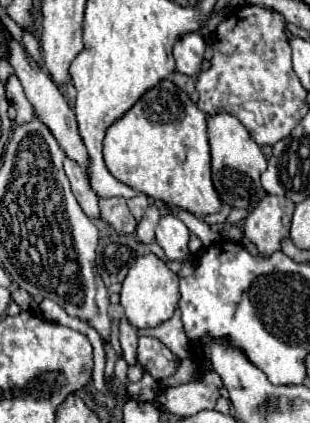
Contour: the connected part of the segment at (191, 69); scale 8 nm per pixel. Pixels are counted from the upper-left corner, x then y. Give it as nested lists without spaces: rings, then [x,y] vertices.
[[[191,32],[191,34],[181,36],[173,48],[177,72],[187,74],[187,76],[197,76],[201,70],[203,52],[205,52],[205,42],[199,36],[199,32]]]

